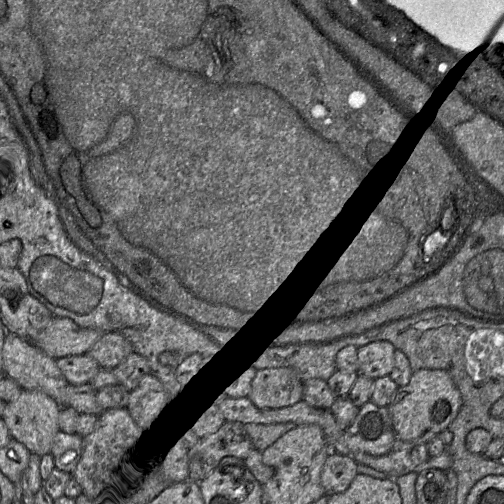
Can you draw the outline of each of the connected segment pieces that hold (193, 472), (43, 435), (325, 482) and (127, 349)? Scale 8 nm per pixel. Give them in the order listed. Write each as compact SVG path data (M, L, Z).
M226 421L216 432L196 438L189 450L187 480L202 481L224 457L234 456L244 460L255 449L244 426L238 421Z
M24 389L15 401L6 404L1 417L13 439L22 443L31 453L43 456L50 454L54 437L60 431L58 417L61 408L62 406L48 394Z
M331 453L321 472L321 483L326 496L346 491L357 476L358 463L350 456Z
M113 332L104 333L88 352L104 369L114 369L132 353L131 343Z

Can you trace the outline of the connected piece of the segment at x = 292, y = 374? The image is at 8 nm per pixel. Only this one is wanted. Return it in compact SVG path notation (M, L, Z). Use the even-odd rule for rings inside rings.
M291 367L259 372L248 399L258 409L280 409L303 399L304 381Z

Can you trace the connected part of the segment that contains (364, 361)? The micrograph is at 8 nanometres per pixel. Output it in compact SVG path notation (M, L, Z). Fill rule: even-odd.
M386 340L359 347L357 373L373 380L390 376L395 364L395 351L395 346Z

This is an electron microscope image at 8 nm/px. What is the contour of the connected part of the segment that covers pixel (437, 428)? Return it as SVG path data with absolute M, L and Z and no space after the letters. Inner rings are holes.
M421 369L413 372L409 383L399 387L393 400L388 405L392 420L395 442L392 451L409 451L419 444L427 444L433 437L448 429L458 415L462 406L461 393L454 384L451 376L444 370Z

